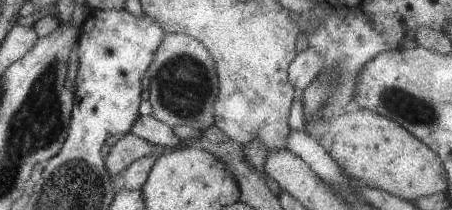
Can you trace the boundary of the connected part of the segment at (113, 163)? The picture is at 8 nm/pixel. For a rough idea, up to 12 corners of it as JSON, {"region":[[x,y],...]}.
{"region":[[125,132],[109,147],[104,167],[114,177],[129,163],[169,147]]}

